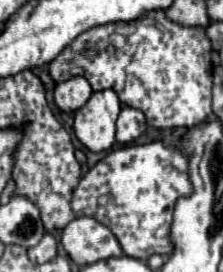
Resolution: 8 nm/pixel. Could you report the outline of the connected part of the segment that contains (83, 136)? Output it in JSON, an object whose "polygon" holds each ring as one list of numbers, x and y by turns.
{"polygon":[[113,89,95,91,89,101,75,111,73,131,91,151,107,151,115,143,115,121,121,101]]}

